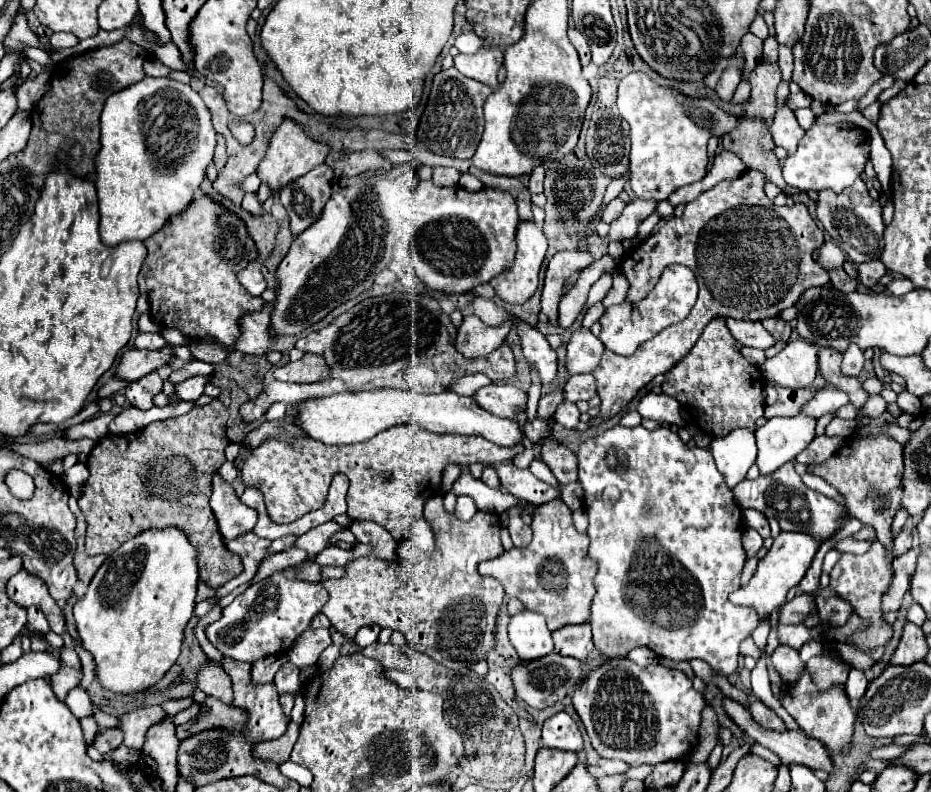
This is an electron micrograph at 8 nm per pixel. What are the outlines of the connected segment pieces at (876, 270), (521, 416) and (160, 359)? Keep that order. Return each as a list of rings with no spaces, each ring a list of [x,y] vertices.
[[[874,259],[870,263],[862,263],[858,265],[858,279],[862,285],[866,285],[868,289],[872,289],[874,285],[878,285],[878,281],[888,273],[886,265],[880,259]]]
[[[492,383],[482,387],[476,397],[478,405],[498,417],[518,419],[518,423],[526,423],[526,391],[510,385],[510,383]]]
[[[166,345],[162,349],[150,351],[150,349],[130,349],[122,355],[122,361],[116,369],[116,377],[126,381],[136,381],[162,365],[168,365],[174,357],[174,347]]]

